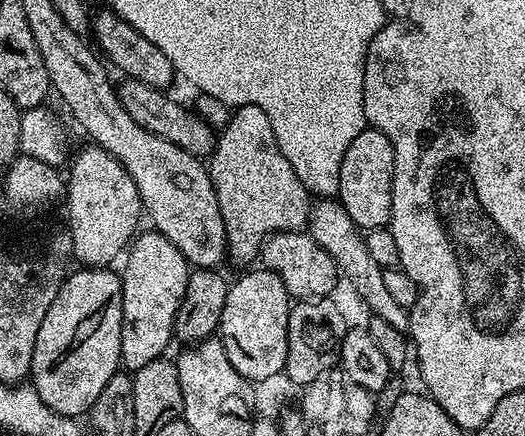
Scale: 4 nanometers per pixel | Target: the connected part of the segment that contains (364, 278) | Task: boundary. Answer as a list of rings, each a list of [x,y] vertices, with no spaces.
[[[318,199],[312,203],[307,223],[308,233],[315,239],[332,259],[335,260],[338,271],[342,277],[347,278],[356,294],[363,300],[364,304],[371,310],[370,315],[387,321],[387,324],[398,329],[401,333],[408,333],[409,313],[407,310],[392,299],[387,287],[384,286],[384,269],[371,258],[369,250],[347,212],[342,208],[340,201],[336,199]]]

